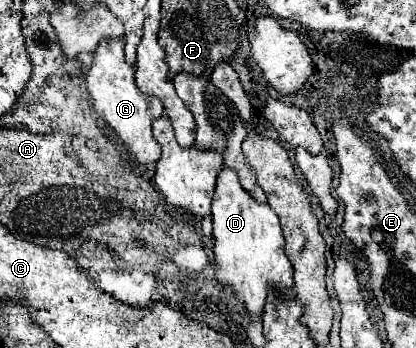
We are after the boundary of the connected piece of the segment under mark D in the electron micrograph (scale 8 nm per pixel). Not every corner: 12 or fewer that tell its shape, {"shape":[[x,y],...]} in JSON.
{"shape":[[223,165],[213,195],[217,279],[261,319],[293,265],[279,217]]}

